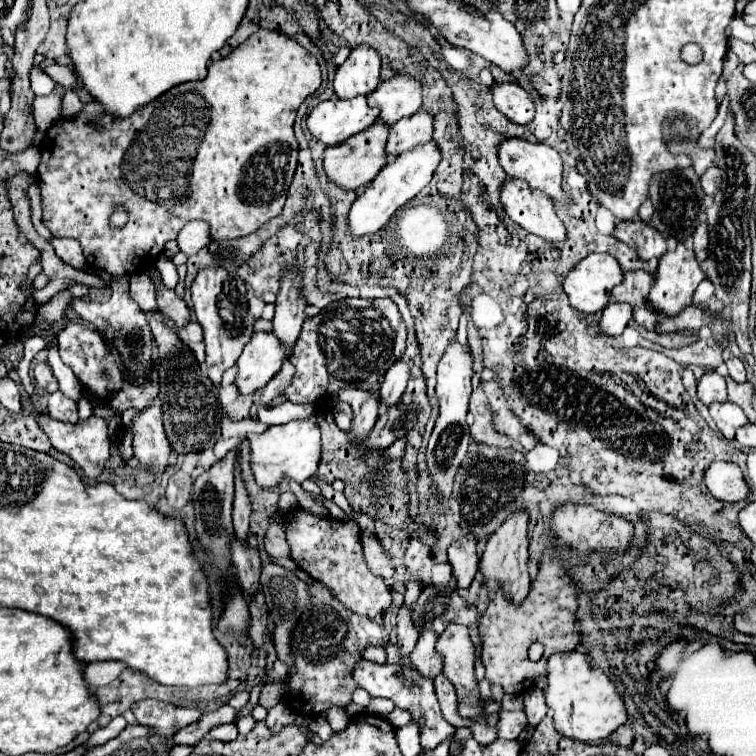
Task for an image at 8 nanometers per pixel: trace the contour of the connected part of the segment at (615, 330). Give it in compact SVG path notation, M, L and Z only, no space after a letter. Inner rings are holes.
M608 303L600 313L598 329L602 335L620 335L632 319L632 307L626 303Z

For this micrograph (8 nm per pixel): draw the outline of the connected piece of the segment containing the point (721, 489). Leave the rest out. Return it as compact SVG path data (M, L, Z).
M716 461L714 465L708 465L704 471L704 483L720 501L740 501L748 497L748 487L736 463Z

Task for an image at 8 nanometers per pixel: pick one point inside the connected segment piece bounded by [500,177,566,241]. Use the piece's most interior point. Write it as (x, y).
(532, 210)

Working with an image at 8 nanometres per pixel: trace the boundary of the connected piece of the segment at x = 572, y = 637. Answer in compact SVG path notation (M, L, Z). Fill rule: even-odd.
M544 553L540 571L532 581L530 593L520 607L508 603L508 599L498 593L478 621L478 637L482 641L482 665L486 667L486 679L492 685L500 685L508 695L520 695L530 689L536 675L546 673L546 659L556 651L572 651L580 643L578 631L574 627L574 611L578 607L576 589L564 575L564 565L560 559ZM542 641L544 655L540 661L532 663L528 659L530 643Z

